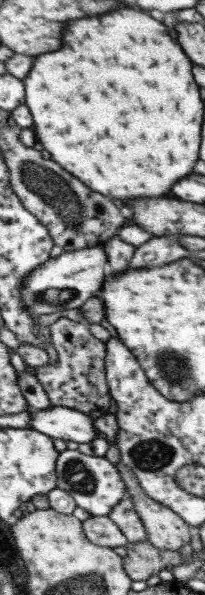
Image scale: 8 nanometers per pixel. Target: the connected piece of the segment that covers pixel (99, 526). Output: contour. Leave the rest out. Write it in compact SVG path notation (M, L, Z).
M90 516L81 525L87 541L95 545L113 549L127 544L125 536L108 516Z

